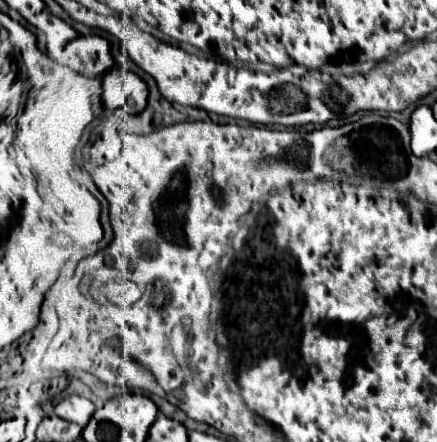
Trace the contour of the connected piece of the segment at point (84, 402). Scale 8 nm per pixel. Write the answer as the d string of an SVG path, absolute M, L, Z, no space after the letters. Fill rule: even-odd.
M77 394L65 398L63 402L59 402L55 406L55 414L59 418L69 420L69 422L75 422L79 426L85 426L87 420L93 416L93 412L95 412L93 402L87 400L87 398L83 398L83 396L77 396Z

